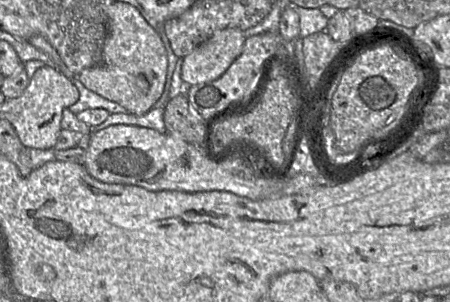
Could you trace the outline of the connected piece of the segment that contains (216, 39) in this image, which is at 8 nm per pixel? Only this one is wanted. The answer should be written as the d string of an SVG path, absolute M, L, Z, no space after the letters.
M225 28L215 31L181 59L181 78L187 85L195 85L219 78L240 55L246 37L242 30Z

